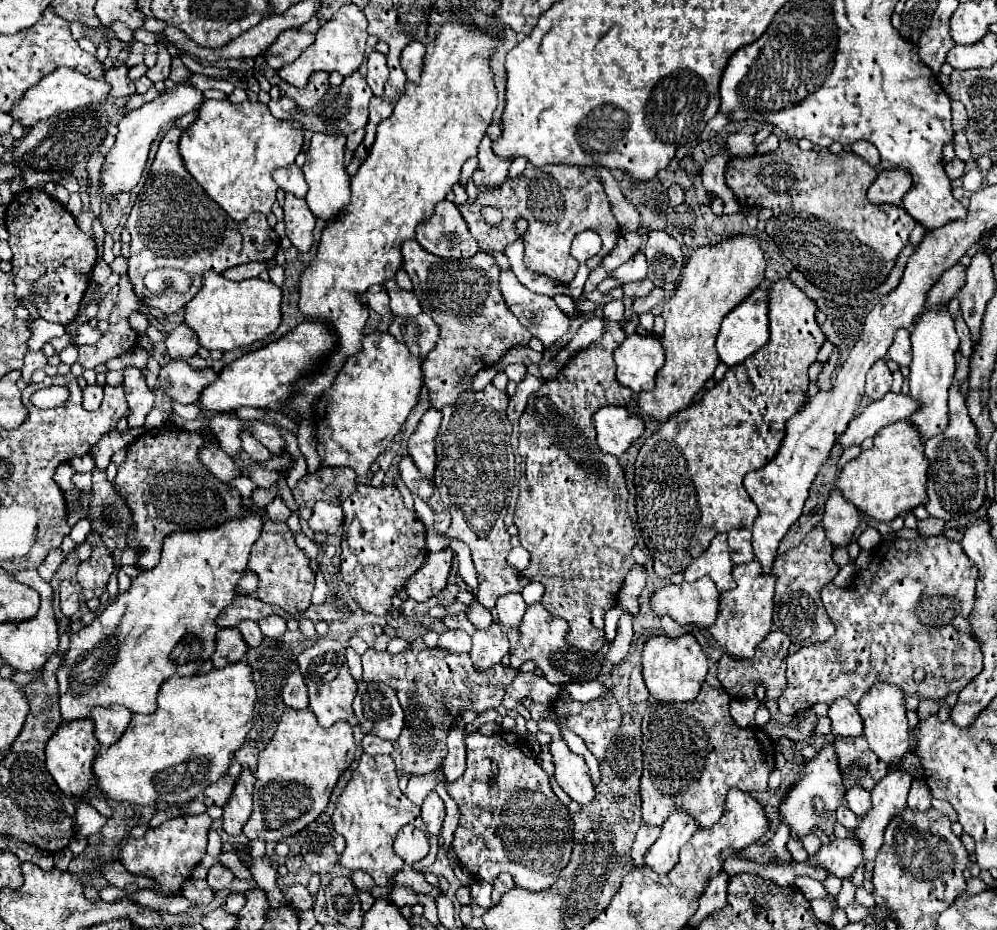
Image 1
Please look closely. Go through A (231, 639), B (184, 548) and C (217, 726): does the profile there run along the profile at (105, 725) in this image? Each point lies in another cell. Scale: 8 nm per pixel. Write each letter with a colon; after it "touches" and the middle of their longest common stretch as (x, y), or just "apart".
A: apart
B: touches (111, 704)
C: touches (122, 734)

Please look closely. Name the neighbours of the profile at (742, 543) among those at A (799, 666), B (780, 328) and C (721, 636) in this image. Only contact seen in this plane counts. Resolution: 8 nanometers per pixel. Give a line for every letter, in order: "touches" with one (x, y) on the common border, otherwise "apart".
A: apart
B: touches (740, 528)
C: touches (743, 563)

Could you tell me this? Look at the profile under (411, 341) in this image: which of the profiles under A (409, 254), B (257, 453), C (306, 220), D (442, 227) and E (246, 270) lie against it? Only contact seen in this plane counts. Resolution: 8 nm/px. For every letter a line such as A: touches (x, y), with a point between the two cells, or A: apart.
A: touches (438, 331)
B: apart
C: apart
D: apart
E: apart

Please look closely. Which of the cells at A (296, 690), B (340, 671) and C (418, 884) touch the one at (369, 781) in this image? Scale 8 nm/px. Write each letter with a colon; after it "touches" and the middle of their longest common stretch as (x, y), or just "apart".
A: apart
B: apart
C: touches (393, 874)

